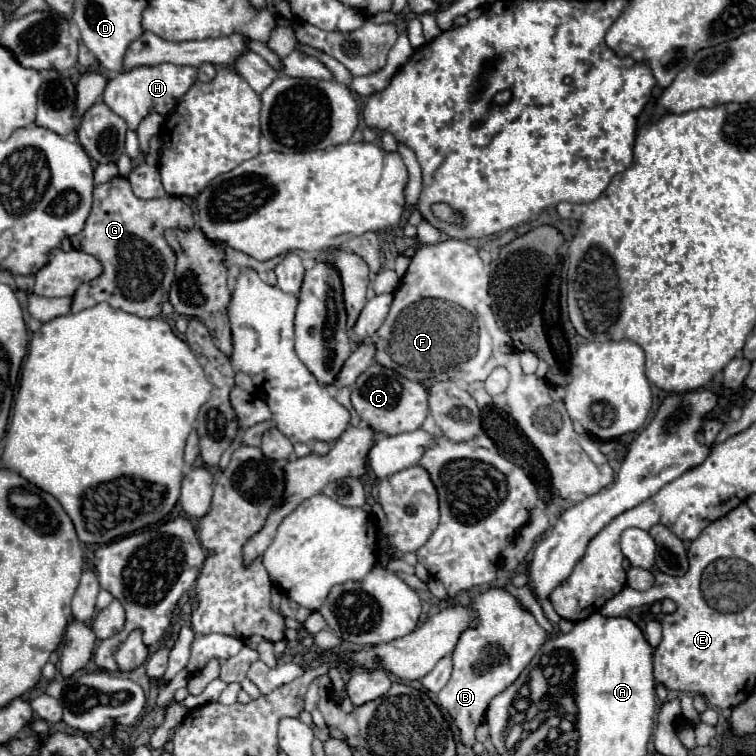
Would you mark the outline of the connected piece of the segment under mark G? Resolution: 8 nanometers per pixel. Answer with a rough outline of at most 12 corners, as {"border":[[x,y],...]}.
{"border":[[122,176],[94,188],[70,242],[102,262],[72,312],[108,302],[162,314],[176,254],[196,224],[176,196],[142,200]]}

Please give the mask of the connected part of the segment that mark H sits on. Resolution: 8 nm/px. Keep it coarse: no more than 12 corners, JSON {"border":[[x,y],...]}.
{"border":[[138,66],[110,78],[102,102],[136,130],[170,114],[194,66]]}

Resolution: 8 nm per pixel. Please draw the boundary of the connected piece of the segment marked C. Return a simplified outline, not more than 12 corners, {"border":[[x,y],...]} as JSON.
{"border":[[374,362],[352,406],[374,432],[414,432],[428,416],[420,382]]}

